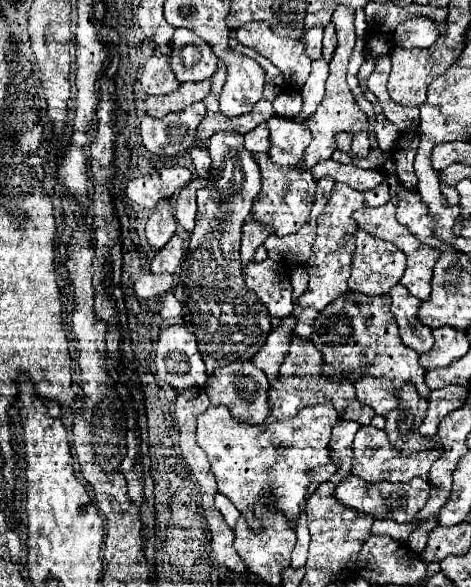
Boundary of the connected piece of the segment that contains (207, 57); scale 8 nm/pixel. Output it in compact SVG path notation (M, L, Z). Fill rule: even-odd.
M177 28L171 46L171 68L179 82L201 82L215 74L217 58L211 46L191 30Z

